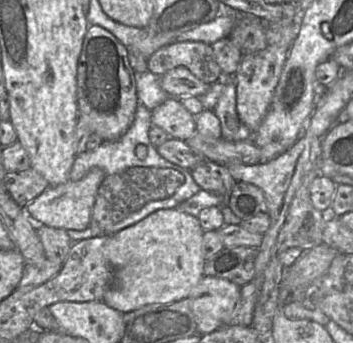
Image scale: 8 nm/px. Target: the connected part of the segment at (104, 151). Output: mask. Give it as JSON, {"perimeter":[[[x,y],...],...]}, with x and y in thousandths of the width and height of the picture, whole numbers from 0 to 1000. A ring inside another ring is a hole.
{"perimeter":[[[405,303],[391,306],[380,353],[365,370],[360,385],[329,411],[295,411],[283,426],[246,437],[229,449],[215,452],[212,469],[204,481],[201,501],[195,510],[198,528],[221,528],[232,522],[261,490],[286,490],[300,513],[343,501],[360,490],[399,484],[399,487],[428,487],[428,490],[504,490],[510,496],[527,499],[541,510],[541,496],[501,484],[467,461],[462,461],[445,440],[445,431],[425,414],[422,379],[431,370],[428,359],[428,327]],[[391,423],[411,423],[416,429],[416,452],[411,461],[397,464],[382,446],[382,434]]]}

